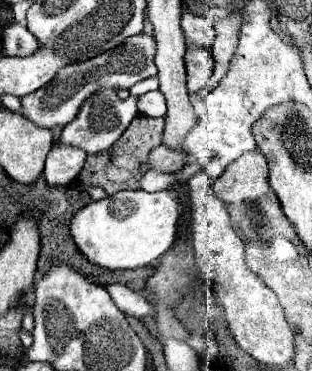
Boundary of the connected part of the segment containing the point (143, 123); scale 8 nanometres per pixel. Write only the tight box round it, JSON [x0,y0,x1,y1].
[78,114,164,196]

